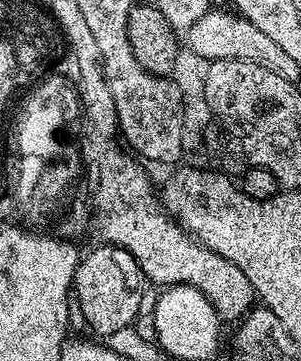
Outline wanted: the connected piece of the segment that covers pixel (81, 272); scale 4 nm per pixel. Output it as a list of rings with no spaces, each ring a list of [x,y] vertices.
[[[99,244],[99,249],[94,249],[90,254],[83,256],[79,260],[76,271],[74,272],[74,283],[72,286],[72,297],[76,302],[76,309],[82,312],[84,320],[90,324],[90,329],[99,338],[106,339],[114,331],[121,328],[128,328],[135,324],[138,312],[142,309],[142,285],[144,286],[144,278],[142,269],[136,263],[136,259],[132,255],[128,255],[128,251],[124,251],[118,245]]]

